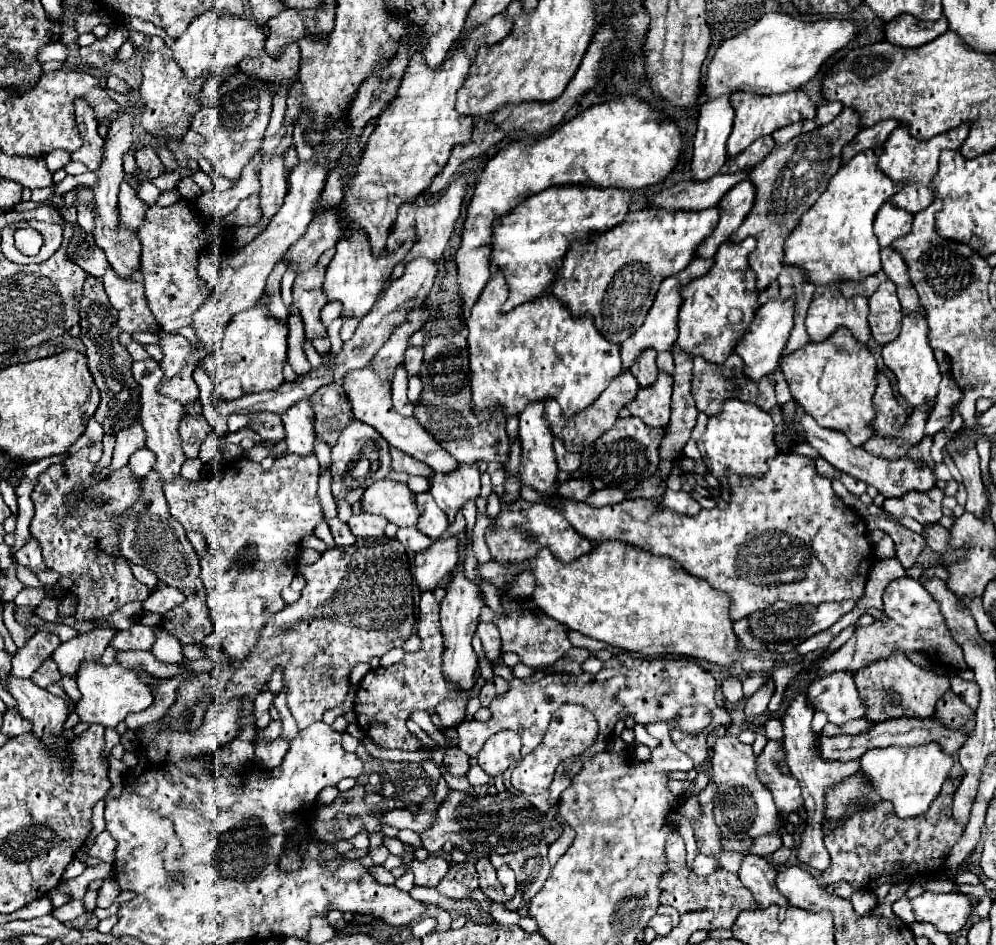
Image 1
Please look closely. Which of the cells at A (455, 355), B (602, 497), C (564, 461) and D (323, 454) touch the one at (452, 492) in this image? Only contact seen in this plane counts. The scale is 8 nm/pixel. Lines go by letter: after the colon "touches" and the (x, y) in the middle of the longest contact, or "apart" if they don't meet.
A: touches (467, 463)
B: apart
C: apart
D: apart

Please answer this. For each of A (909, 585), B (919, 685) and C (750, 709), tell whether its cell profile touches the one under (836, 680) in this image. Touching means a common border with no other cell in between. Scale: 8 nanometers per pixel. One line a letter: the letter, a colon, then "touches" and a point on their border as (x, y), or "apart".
A: touches (838, 670)
B: touches (858, 695)
C: apart

